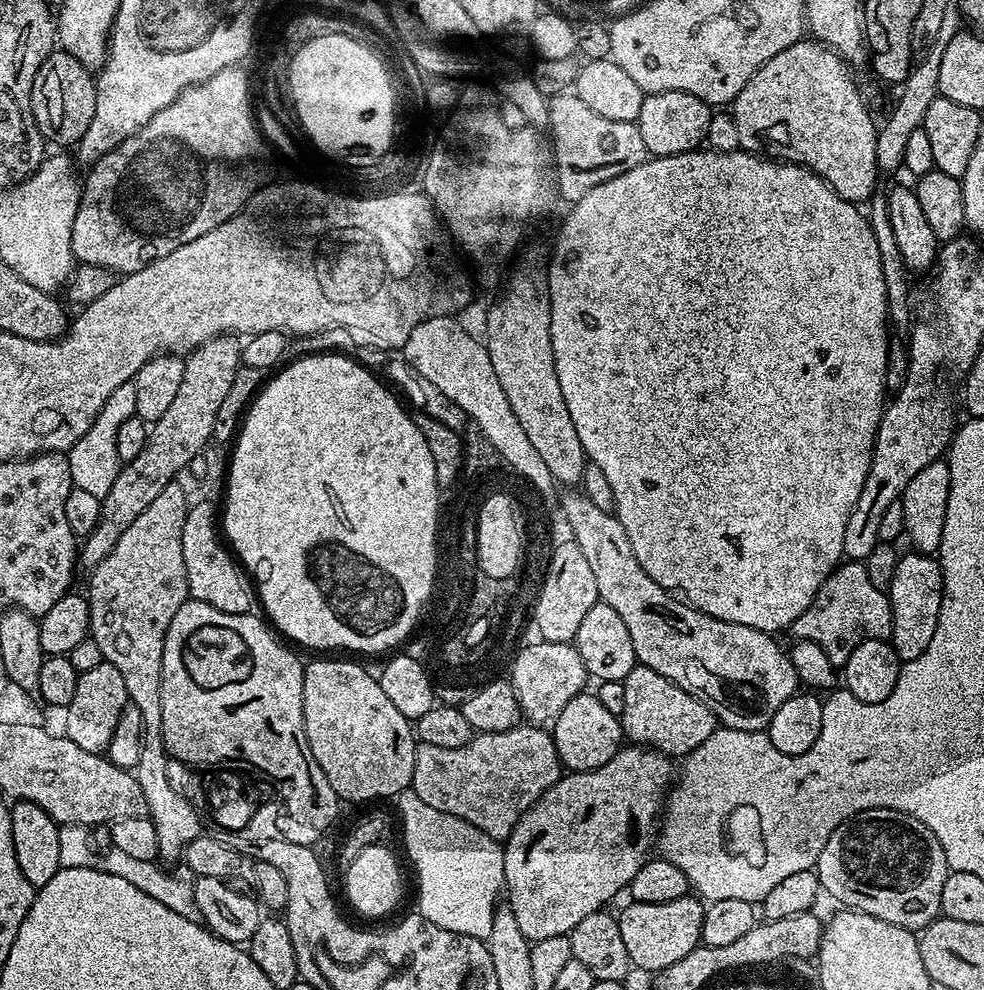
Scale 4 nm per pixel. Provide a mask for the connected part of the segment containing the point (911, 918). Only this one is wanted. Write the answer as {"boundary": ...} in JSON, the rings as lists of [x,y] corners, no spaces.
{"boundary":[[[871,808],[865,812],[858,813],[856,816],[852,816],[846,822],[842,822],[842,826],[838,826],[834,830],[834,834],[830,834],[826,846],[822,846],[822,854],[818,854],[818,862],[816,863],[814,871],[816,877],[820,879],[821,889],[823,889],[827,895],[829,892],[834,899],[841,900],[841,902],[844,903],[841,905],[843,905],[845,909],[865,912],[874,918],[882,918],[894,926],[902,926],[903,928],[907,928],[909,932],[916,934],[923,929],[929,928],[941,915],[942,886],[946,882],[950,869],[946,862],[946,854],[942,850],[938,838],[934,838],[932,831],[930,831],[922,822],[918,822],[918,818],[914,818],[905,812],[890,810],[889,808]]]}

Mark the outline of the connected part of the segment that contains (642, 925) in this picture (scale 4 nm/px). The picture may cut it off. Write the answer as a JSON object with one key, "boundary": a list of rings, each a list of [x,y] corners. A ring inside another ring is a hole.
{"boundary":[[[695,895],[674,898],[674,902],[658,902],[657,904],[629,903],[624,913],[619,913],[622,939],[626,951],[630,954],[633,969],[641,968],[644,972],[657,974],[674,966],[692,950],[702,944],[702,922],[705,905]]]}

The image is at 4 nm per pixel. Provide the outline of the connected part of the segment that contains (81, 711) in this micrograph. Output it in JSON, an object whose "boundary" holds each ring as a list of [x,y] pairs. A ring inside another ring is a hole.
{"boundary":[[[107,662],[94,666],[80,673],[78,687],[74,690],[74,702],[70,702],[63,713],[63,735],[68,736],[74,746],[82,746],[82,750],[103,753],[114,738],[114,730],[118,726],[118,718],[122,718],[122,710],[129,703],[126,682],[122,682],[122,674],[118,674],[116,667]]]}

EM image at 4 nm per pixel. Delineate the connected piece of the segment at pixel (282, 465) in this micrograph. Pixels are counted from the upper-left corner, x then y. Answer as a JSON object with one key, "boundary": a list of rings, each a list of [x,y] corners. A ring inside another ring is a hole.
{"boundary":[[[328,355],[301,356],[299,360],[291,361],[287,365],[289,368],[281,367],[275,373],[277,376],[259,389],[247,409],[234,440],[236,449],[232,452],[232,469],[228,472],[228,501],[224,508],[222,504],[222,532],[236,559],[251,576],[259,603],[262,608],[264,604],[268,611],[267,619],[281,637],[289,636],[284,638],[293,645],[305,644],[308,648],[384,652],[395,644],[403,645],[413,635],[416,619],[422,616],[420,600],[428,597],[428,580],[432,580],[432,520],[436,517],[436,488],[432,488],[434,460],[428,460],[430,446],[424,448],[425,442],[420,440],[422,430],[414,426],[413,413],[383,379],[375,380],[362,365],[355,364],[348,356]]]}

